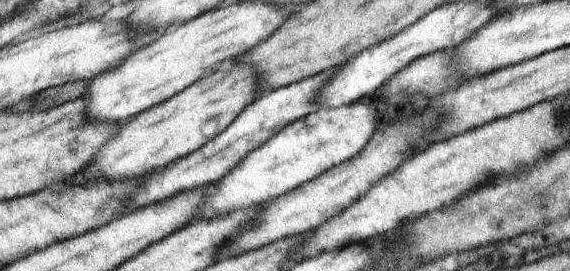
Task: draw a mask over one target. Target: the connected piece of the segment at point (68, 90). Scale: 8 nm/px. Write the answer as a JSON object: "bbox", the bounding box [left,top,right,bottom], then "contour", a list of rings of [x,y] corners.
{"bbox":[31,81,87,111],"contour":[[[87,81],[67,82],[62,86],[55,86],[38,93],[32,98],[31,109],[43,111],[59,107],[61,104],[77,100],[87,92]]]}

